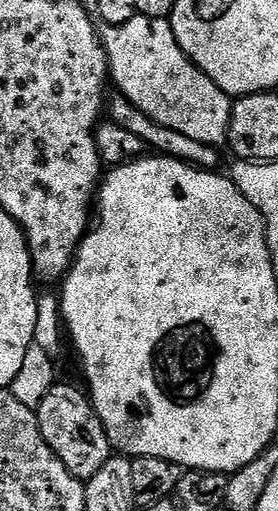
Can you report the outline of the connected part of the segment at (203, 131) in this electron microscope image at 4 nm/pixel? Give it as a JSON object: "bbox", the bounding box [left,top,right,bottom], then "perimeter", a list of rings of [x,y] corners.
{"bbox":[101,19,232,145],"perimeter":[[[169,19],[149,21],[148,27],[150,32],[130,32],[134,30],[127,26],[101,29],[113,87],[115,84],[121,95],[160,126],[204,144],[225,145],[230,135],[232,98],[184,54]]]}

